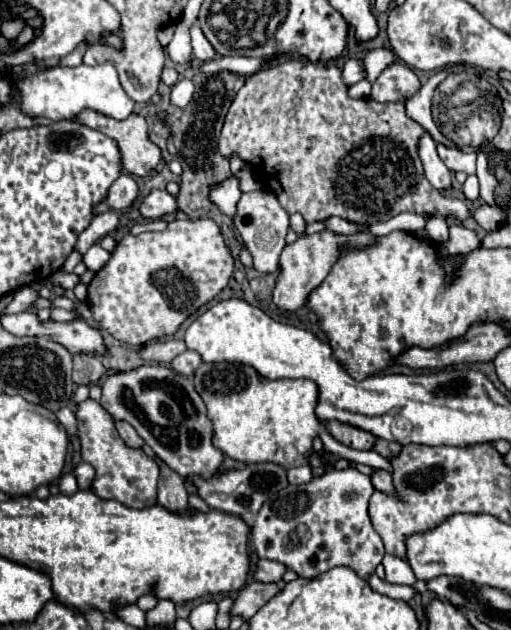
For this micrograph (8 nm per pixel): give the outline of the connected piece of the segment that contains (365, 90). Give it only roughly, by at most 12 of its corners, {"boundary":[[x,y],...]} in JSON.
{"boundary":[[360,80],[348,86],[350,98],[368,98],[370,82]]}

